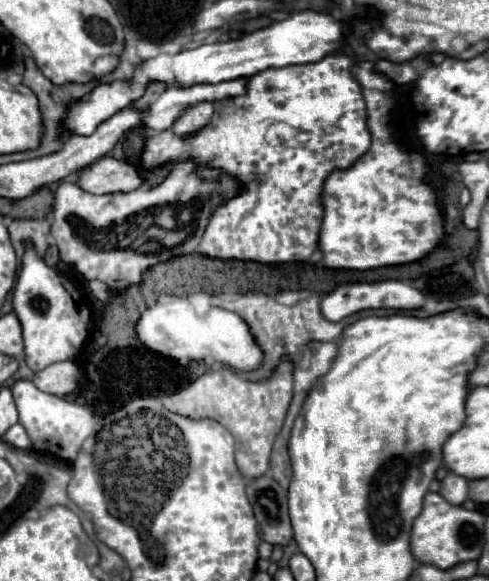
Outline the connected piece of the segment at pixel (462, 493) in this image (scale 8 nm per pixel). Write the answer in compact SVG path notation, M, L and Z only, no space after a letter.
M449 472L441 480L439 494L443 494L443 498L447 498L447 502L451 502L451 504L463 504L467 498L467 478Z

